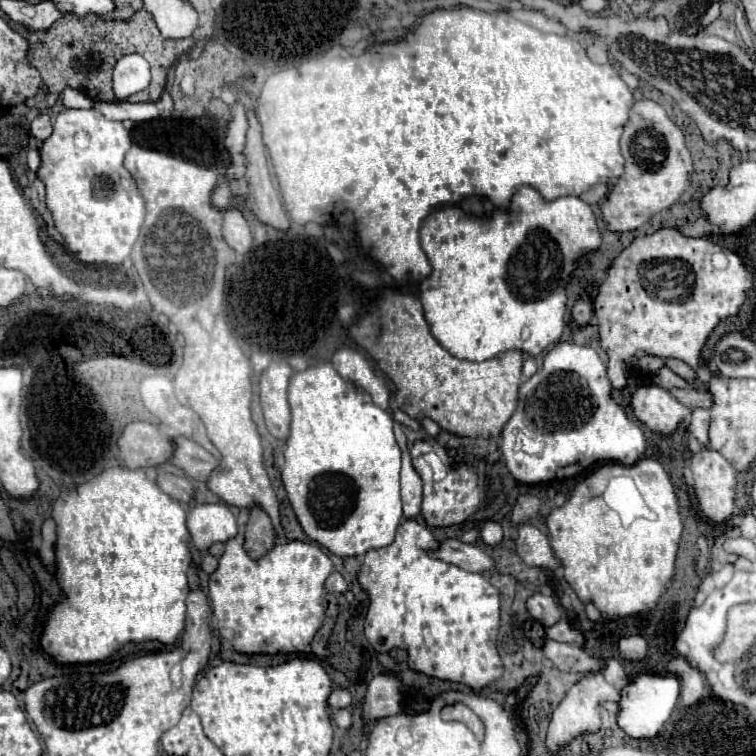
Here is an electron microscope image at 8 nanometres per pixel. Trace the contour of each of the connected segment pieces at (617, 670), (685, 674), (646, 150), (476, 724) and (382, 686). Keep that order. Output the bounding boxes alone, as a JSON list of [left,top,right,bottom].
[[604,659,628,689],[666,657,706,707],[602,99,692,233],[442,703,484,737],[362,673,402,719]]

